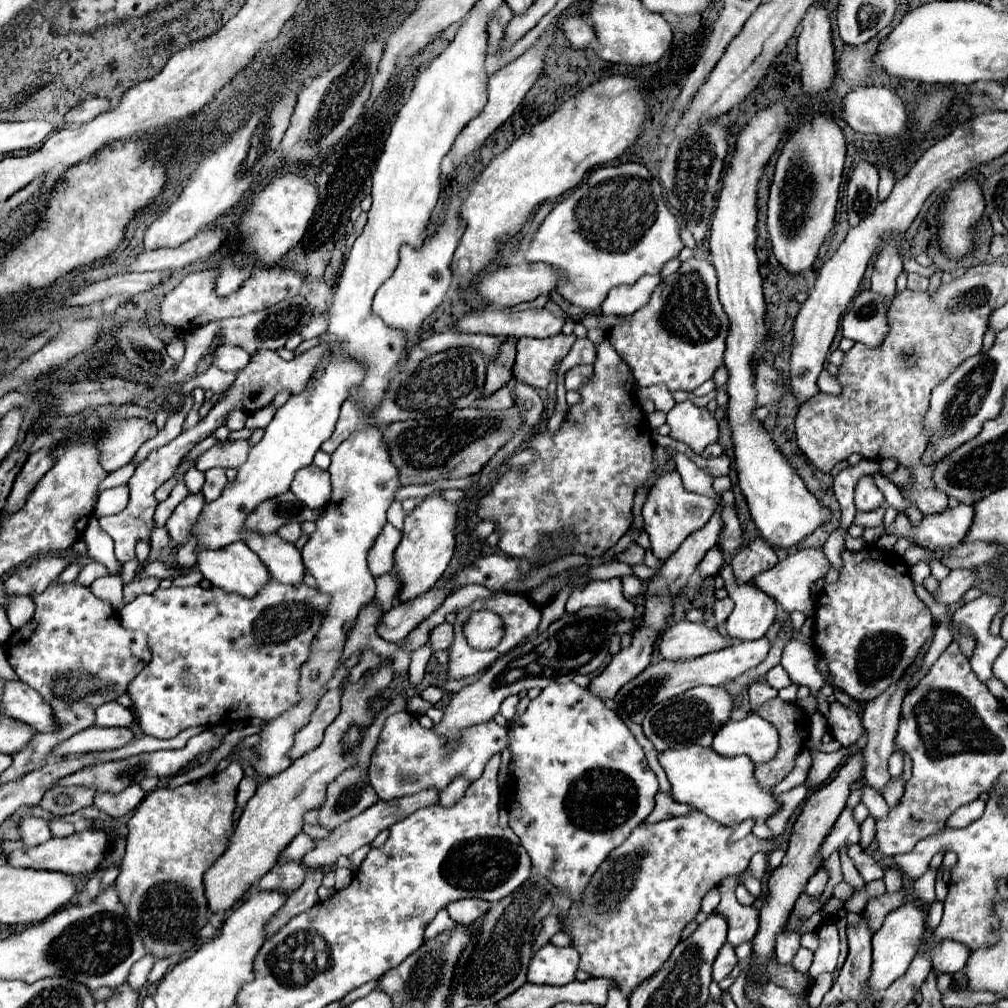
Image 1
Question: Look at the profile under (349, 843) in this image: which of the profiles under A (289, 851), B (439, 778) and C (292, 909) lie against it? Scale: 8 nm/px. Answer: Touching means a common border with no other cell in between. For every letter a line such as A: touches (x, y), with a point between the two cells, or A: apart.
A: touches (307, 851)
B: touches (409, 794)
C: touches (317, 868)

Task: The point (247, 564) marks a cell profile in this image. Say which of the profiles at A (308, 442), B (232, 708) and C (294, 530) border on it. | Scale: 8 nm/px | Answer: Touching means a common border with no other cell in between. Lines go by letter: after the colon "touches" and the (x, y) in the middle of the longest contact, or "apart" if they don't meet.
A: touches (219, 548)
B: touches (239, 593)
C: apart

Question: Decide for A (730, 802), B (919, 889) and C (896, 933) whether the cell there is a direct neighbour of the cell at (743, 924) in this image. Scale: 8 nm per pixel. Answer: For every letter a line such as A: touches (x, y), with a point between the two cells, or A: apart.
A: apart
B: apart
C: apart

